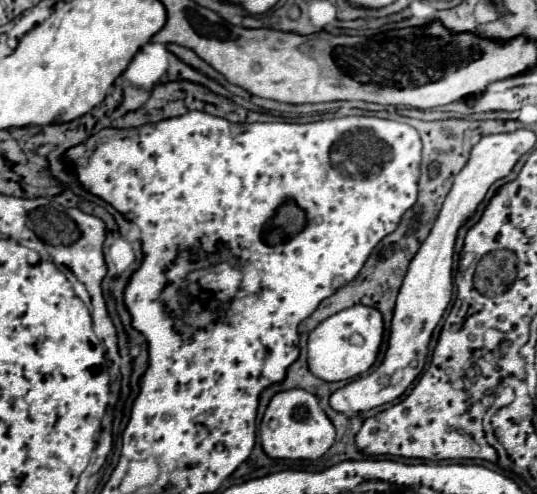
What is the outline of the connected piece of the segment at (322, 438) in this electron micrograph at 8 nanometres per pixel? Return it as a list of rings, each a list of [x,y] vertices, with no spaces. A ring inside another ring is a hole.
[[[287,390],[271,398],[267,414],[259,426],[259,440],[269,458],[281,460],[317,460],[321,458],[335,440],[335,426],[321,410],[317,396],[307,390]]]

